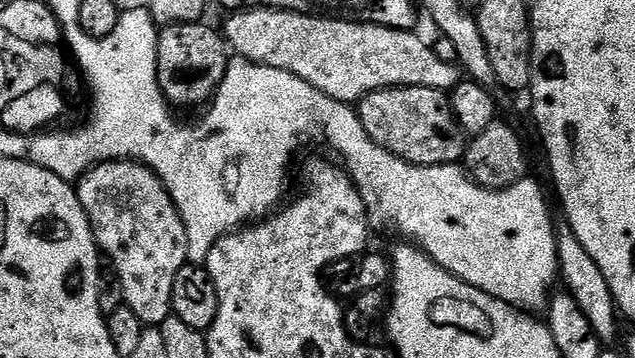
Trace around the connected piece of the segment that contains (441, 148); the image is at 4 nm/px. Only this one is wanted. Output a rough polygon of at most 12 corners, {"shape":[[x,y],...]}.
{"shape":[[380,89],[359,102],[367,135],[412,165],[455,165],[467,134],[450,98]]}

